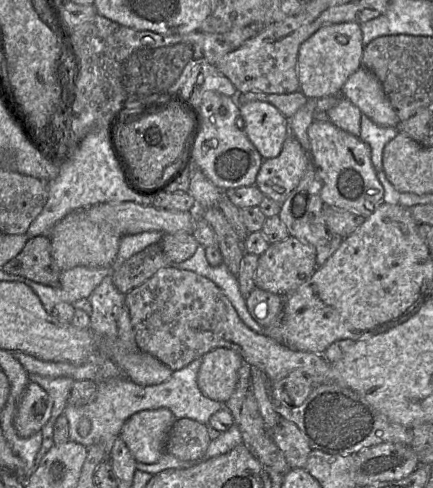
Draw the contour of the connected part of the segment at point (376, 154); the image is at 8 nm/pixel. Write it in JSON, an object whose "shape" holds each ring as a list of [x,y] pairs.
{"shape":[[[362,113],[359,138],[367,143],[371,150],[371,162],[376,172],[383,171],[383,150],[398,131],[395,127],[380,126]]]}

